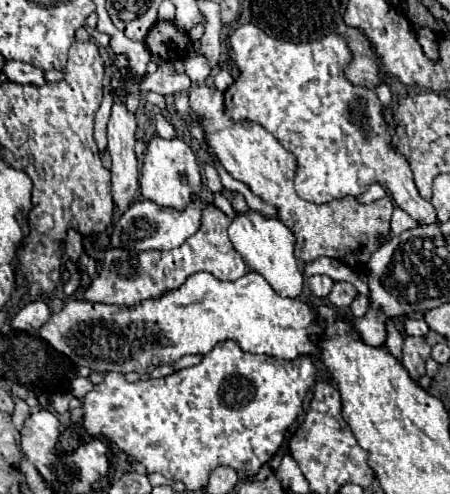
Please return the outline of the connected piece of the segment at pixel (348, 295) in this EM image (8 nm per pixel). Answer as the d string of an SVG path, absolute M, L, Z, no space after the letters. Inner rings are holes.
M336 282L330 296L328 296L328 302L336 308L346 308L352 304L352 300L358 296L358 290L348 284L348 282Z

